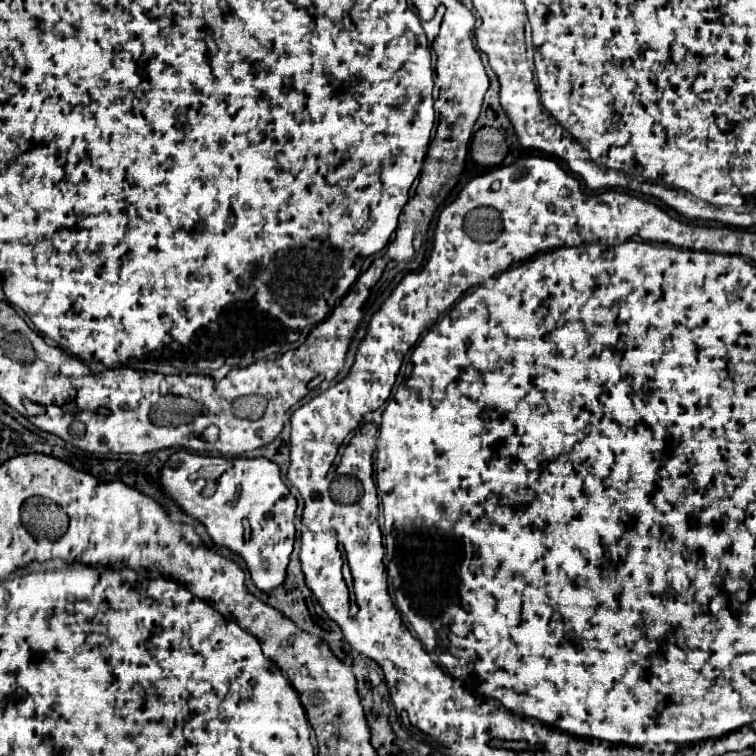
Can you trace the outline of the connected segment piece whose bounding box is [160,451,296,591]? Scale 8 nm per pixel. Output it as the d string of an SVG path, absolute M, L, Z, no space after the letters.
M190 451L174 453L162 469L162 489L182 511L206 525L214 543L222 543L246 561L250 577L258 589L270 591L284 581L288 559L294 549L296 499L282 483L280 467L266 457L234 459L232 467L218 477L216 491L212 495L204 495L206 477L202 475L202 469L212 463L218 465L224 463L224 459Z

